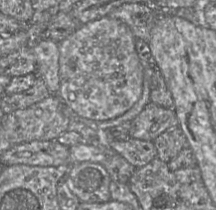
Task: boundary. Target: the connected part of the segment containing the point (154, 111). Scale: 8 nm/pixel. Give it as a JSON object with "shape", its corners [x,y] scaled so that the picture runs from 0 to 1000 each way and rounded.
{"shape":[[[690,486],[606,576],[606,657],[713,671],[759,624],[824,600],[806,519]]]}

